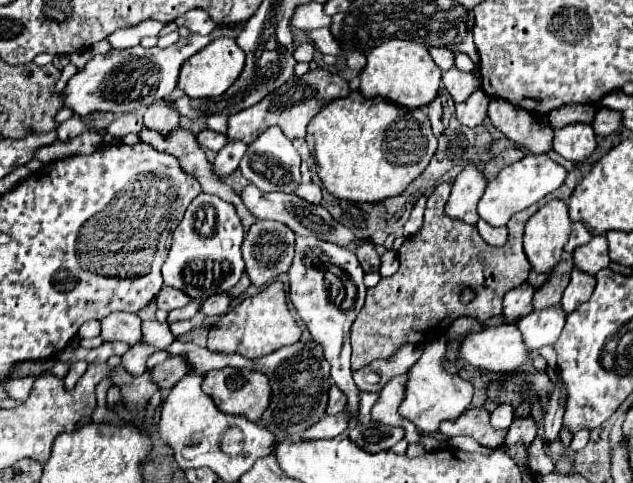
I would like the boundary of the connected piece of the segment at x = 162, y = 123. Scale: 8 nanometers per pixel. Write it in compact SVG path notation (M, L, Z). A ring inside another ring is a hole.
M172 97L160 99L158 103L152 103L146 107L144 113L144 125L156 131L162 131L164 135L170 133L174 127L178 127L180 113L172 109Z

